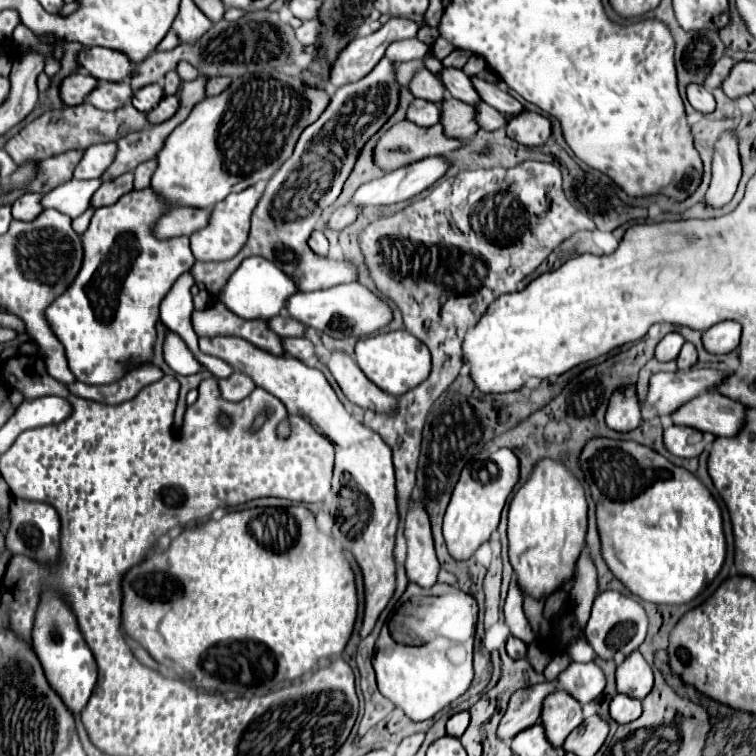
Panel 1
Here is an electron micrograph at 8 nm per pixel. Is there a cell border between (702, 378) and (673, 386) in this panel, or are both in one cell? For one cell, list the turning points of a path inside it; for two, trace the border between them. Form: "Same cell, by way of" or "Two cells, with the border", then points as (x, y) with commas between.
Same cell, by way of (686, 391)

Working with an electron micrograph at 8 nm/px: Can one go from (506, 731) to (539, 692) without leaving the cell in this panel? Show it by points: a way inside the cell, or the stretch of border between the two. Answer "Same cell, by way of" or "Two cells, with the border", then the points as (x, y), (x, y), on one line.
Same cell, by way of (525, 711)

